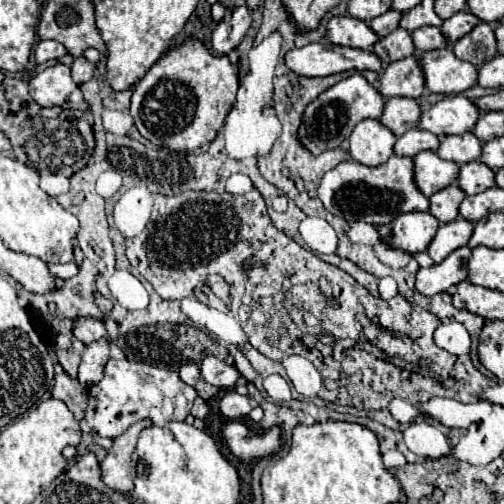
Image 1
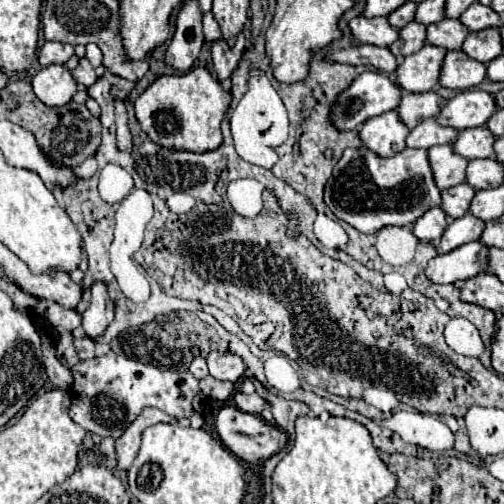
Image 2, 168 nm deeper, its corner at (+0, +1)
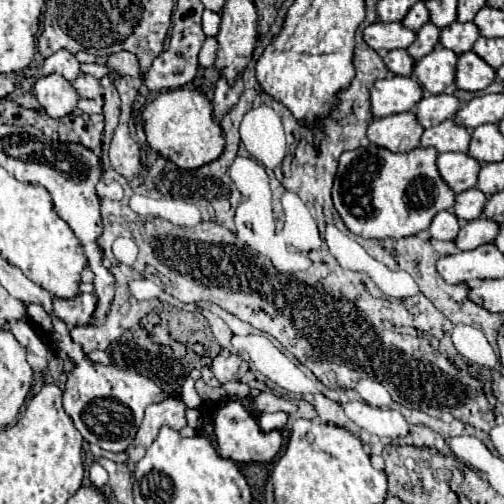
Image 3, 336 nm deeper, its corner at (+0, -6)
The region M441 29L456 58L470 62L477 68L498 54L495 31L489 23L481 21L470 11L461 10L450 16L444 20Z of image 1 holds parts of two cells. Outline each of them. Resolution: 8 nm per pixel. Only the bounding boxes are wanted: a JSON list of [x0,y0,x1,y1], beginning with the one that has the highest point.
[[441,10,481,46],[452,21,498,68]]

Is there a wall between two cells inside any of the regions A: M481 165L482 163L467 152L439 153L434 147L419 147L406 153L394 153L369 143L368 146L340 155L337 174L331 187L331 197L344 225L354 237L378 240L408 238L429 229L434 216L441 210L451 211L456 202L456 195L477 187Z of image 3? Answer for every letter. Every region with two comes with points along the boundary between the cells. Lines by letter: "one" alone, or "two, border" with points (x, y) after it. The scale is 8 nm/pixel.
A: two, border (439, 153), (436, 158), (439, 175), (457, 194)

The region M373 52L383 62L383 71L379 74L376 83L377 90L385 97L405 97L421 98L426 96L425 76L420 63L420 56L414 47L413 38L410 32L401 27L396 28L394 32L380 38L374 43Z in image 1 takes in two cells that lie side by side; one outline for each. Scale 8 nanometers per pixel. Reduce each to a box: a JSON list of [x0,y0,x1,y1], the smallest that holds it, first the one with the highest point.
[[373,27,417,68],[377,54,426,98]]

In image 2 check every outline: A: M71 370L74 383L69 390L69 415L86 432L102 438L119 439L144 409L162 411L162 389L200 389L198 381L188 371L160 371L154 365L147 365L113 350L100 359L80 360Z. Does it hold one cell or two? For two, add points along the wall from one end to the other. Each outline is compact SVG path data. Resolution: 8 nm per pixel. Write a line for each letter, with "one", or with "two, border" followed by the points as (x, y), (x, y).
A: one

